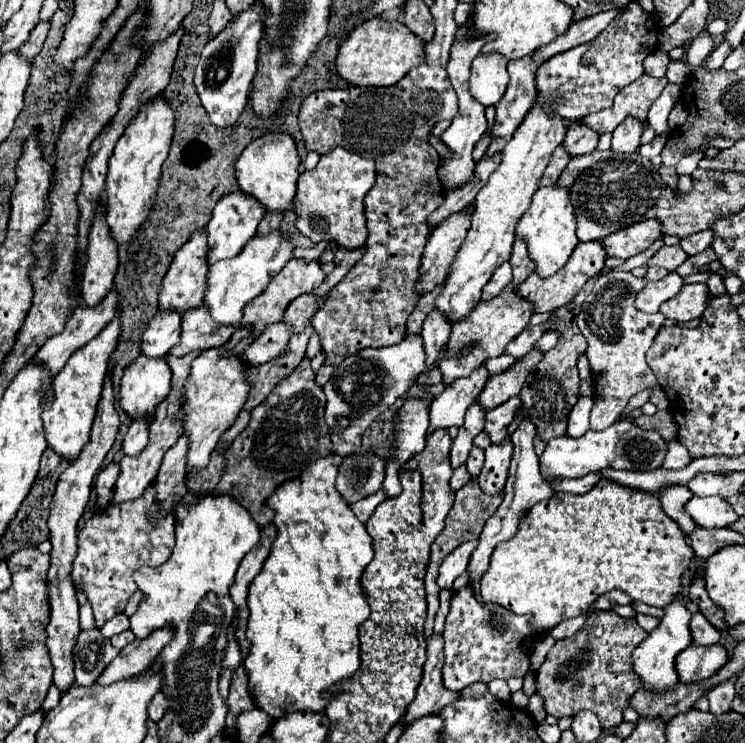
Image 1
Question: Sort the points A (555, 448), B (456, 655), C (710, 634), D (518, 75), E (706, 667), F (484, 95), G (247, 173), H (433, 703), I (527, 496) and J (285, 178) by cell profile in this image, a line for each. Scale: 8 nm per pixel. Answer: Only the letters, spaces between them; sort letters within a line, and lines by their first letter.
A
B
C
D
E
F
G J
H
I

